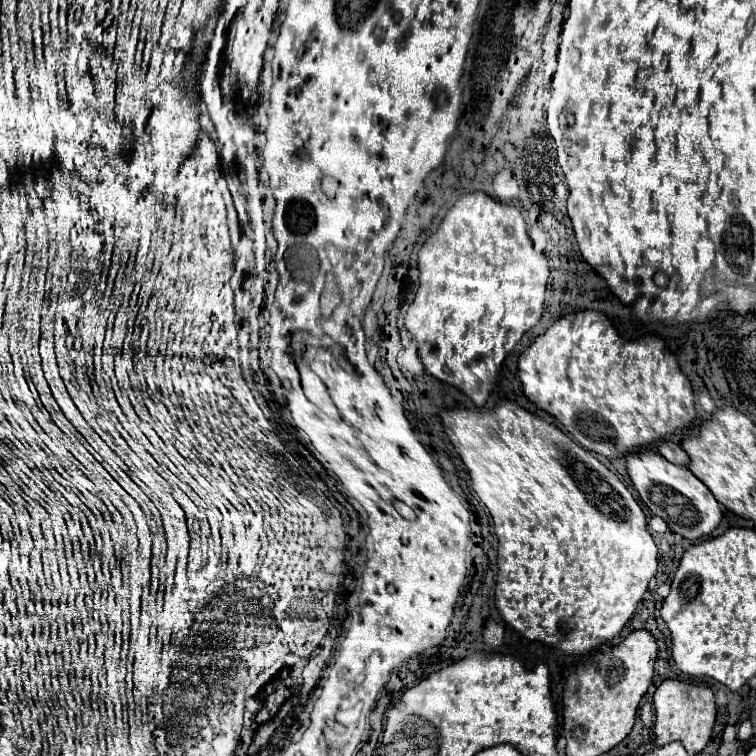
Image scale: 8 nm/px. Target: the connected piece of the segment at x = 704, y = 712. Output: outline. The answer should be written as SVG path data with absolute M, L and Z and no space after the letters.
M664 680L654 692L654 710L656 710L654 724L656 746L664 746L668 742L678 740L690 754L698 754L700 750L704 750L716 720L716 702L710 688L680 680Z

